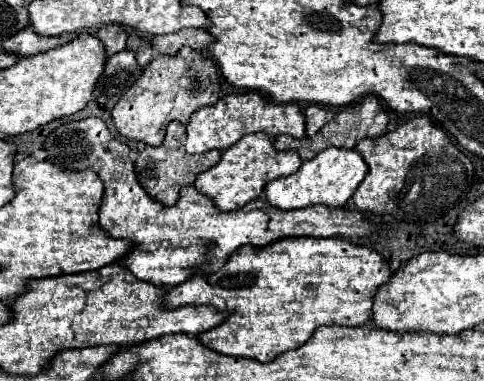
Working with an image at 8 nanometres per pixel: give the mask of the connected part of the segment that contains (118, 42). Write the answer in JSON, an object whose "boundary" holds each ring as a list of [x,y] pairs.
{"boundary":[[[106,24],[98,30],[98,38],[104,44],[106,56],[112,56],[126,48],[126,32],[120,24]]]}

